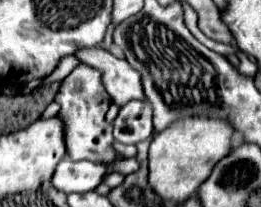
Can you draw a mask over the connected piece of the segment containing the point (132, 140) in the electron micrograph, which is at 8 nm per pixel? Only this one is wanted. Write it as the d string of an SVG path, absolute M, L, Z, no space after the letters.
M129 100L113 122L113 136L123 144L137 144L153 132L153 110L149 102Z

